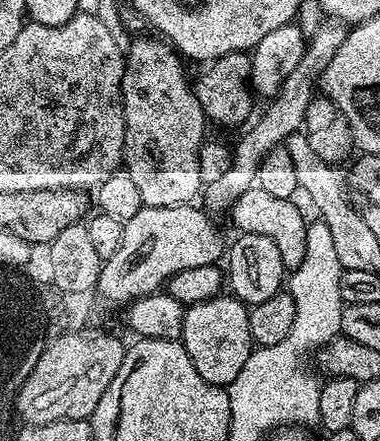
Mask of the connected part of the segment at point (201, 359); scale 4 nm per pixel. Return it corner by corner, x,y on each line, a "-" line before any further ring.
230,293
214,295
209,301
186,308
183,312
183,348
189,353
197,373
218,387
226,387
245,369
253,350
249,333
249,307

